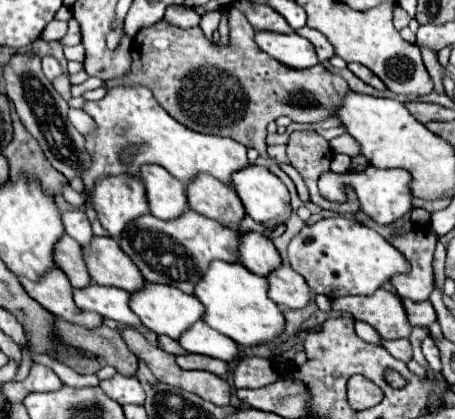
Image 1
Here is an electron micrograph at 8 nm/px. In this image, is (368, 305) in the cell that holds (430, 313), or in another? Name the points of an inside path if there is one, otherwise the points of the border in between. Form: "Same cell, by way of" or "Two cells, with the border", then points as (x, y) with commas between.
Two cells, with the border (403, 299), (404, 308), (406, 308), (406, 314), (408, 314), (408, 320), (410, 320), (410, 324), (413, 327)

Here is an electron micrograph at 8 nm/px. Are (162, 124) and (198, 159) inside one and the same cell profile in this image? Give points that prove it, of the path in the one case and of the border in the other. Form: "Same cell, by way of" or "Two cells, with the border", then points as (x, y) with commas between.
Same cell, by way of (179, 145)

